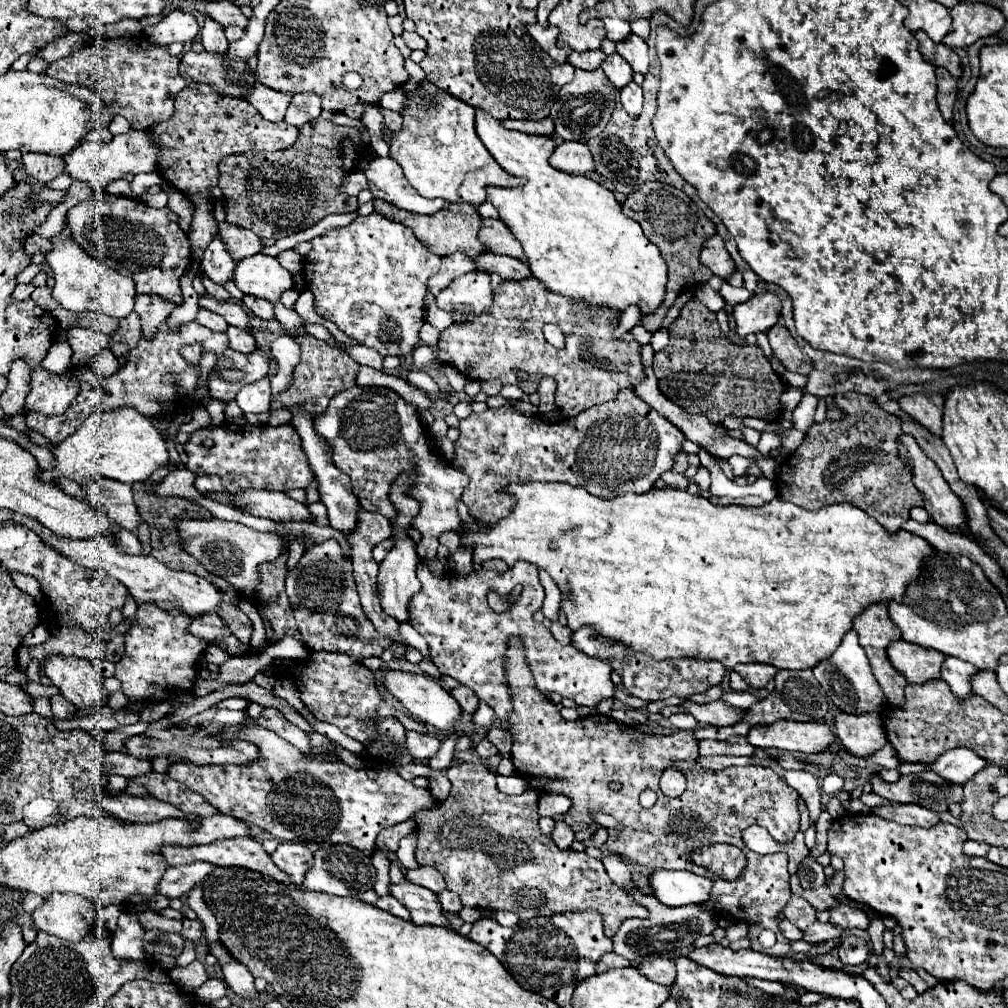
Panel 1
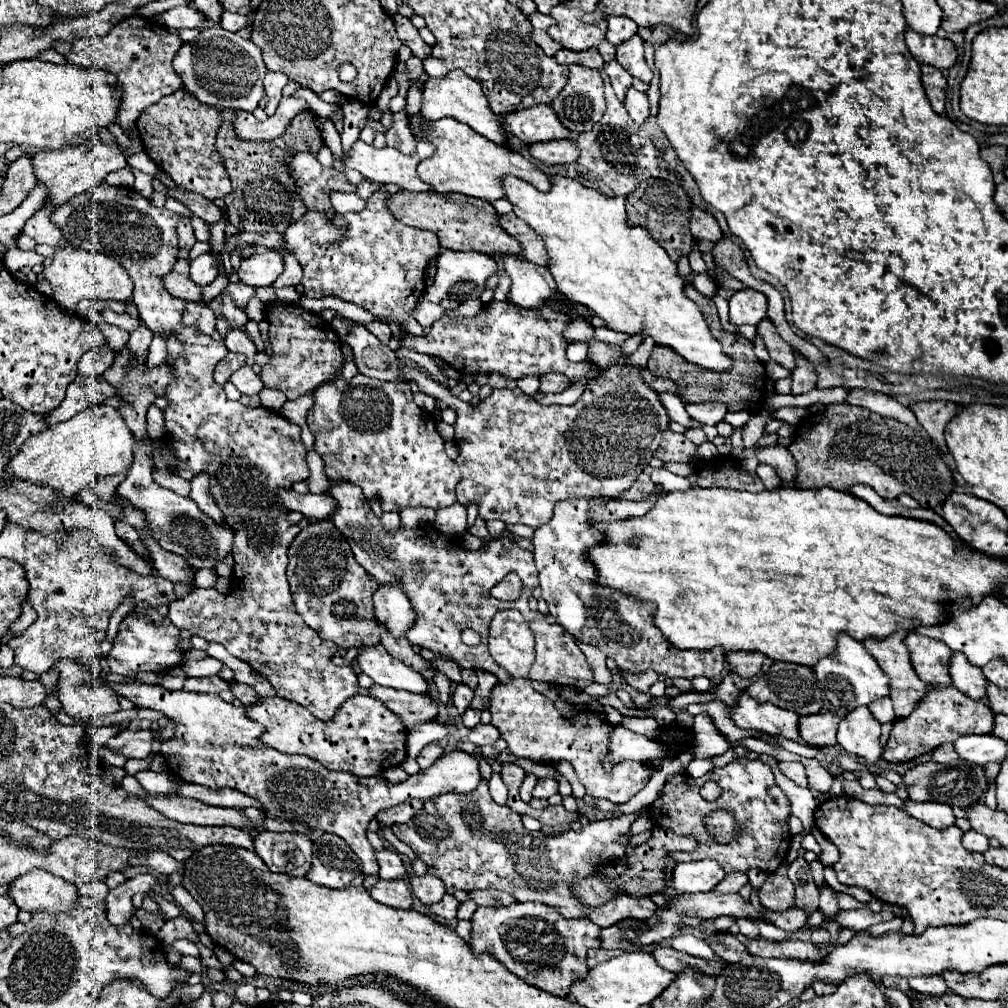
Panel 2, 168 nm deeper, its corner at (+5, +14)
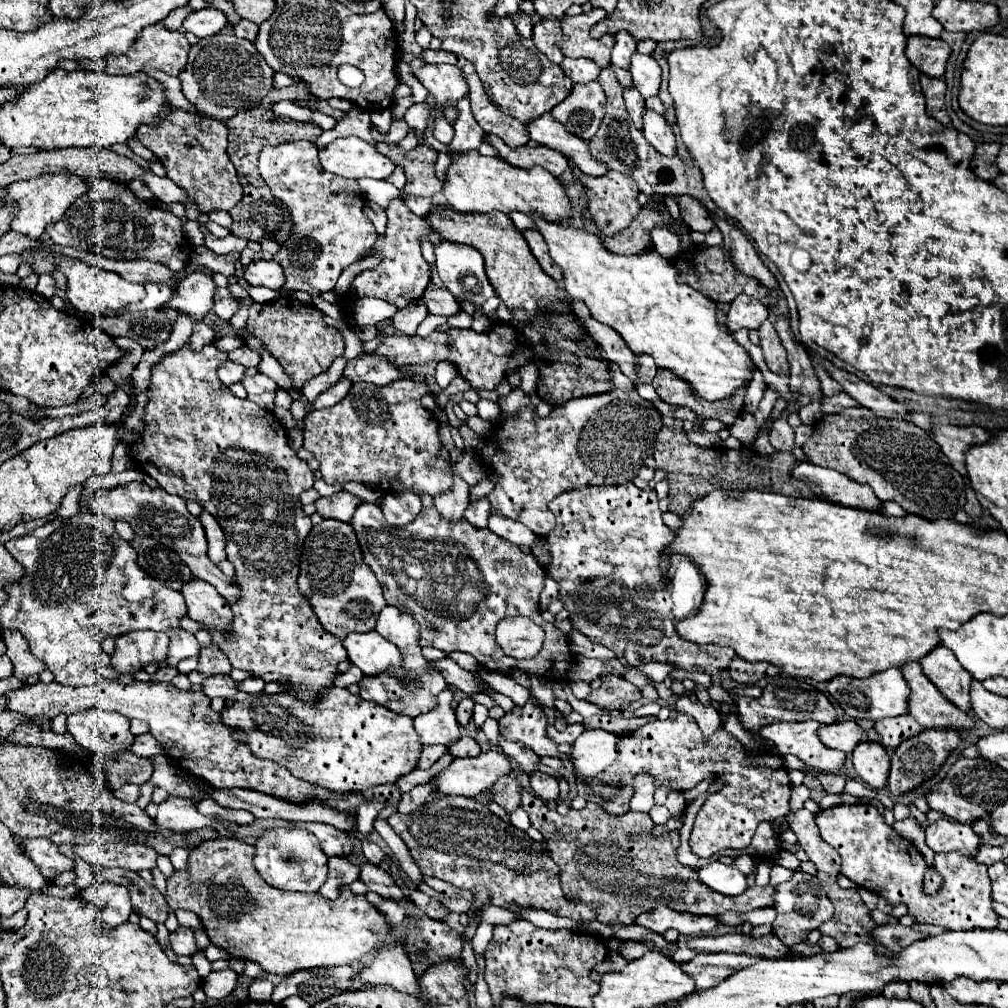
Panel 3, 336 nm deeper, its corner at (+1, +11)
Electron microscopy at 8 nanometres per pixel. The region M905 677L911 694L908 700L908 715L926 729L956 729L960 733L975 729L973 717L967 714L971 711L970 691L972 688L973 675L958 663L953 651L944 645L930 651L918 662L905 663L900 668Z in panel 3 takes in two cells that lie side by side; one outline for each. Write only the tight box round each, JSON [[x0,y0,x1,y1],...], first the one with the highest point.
[[918,644,974,711],[900,662,975,733]]

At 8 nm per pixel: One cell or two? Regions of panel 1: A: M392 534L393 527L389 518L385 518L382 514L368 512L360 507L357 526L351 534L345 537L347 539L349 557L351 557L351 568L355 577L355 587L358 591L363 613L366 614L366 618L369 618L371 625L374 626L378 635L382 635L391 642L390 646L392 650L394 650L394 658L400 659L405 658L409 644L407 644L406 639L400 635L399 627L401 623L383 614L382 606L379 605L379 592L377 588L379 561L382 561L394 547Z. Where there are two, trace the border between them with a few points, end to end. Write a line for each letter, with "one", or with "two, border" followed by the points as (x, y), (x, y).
A: two, border (391, 537), (382, 539), (372, 549), (372, 556), (378, 561)

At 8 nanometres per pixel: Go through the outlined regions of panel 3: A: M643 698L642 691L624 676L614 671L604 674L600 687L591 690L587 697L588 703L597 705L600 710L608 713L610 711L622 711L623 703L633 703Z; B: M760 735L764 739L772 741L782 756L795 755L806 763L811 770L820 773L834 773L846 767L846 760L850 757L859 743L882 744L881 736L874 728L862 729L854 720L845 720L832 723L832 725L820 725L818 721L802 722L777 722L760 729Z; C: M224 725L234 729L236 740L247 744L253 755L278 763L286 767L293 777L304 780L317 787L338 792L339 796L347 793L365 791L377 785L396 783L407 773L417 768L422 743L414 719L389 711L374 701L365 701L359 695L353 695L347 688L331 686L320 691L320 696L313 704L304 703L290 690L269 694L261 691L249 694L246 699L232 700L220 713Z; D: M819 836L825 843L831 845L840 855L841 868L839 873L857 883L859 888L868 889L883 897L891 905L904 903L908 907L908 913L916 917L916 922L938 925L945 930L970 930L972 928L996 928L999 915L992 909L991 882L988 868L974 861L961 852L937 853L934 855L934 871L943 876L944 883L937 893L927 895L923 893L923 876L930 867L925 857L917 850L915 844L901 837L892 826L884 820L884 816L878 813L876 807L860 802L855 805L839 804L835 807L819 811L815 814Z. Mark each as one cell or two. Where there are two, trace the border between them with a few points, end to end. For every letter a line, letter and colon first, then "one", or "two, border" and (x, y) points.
A: one
B: two, border (821, 725), (818, 729), (820, 740), (826, 746), (843, 750), (849, 755)
C: one
D: one

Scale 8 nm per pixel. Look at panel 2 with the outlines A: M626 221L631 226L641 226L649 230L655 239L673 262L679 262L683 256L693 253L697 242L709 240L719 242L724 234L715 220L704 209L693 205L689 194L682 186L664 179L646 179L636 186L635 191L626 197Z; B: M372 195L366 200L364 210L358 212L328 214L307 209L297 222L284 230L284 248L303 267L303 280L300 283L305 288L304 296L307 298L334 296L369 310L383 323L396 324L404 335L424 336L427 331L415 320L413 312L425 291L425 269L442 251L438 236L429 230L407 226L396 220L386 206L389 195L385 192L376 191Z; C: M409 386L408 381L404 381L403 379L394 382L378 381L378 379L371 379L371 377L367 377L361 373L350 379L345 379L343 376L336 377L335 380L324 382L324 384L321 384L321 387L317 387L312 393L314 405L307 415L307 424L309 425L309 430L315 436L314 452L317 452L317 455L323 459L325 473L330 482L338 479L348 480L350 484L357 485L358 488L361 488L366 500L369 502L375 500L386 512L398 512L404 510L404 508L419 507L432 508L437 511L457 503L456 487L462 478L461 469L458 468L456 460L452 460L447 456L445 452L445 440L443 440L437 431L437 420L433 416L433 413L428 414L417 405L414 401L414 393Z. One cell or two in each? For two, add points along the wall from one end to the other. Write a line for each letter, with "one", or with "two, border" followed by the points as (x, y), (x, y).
A: two, border (693, 205), (689, 216), (689, 231), (697, 241)
B: one
C: one

